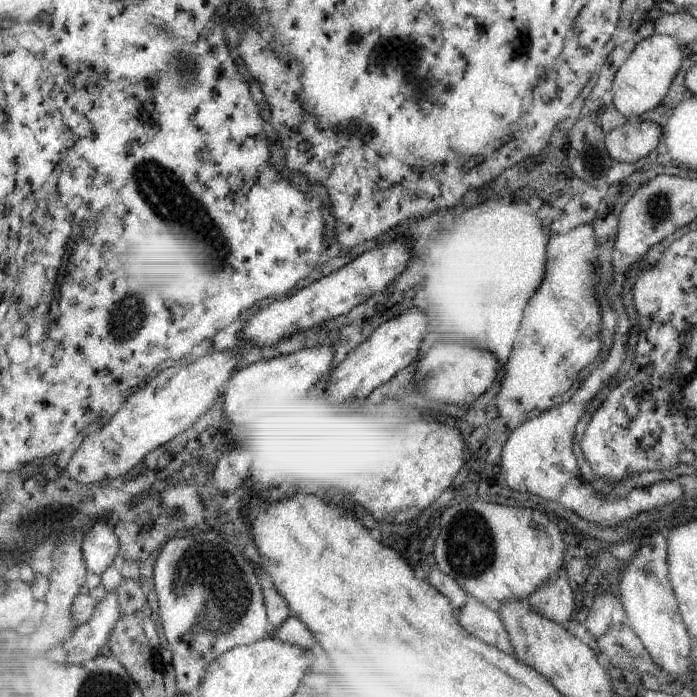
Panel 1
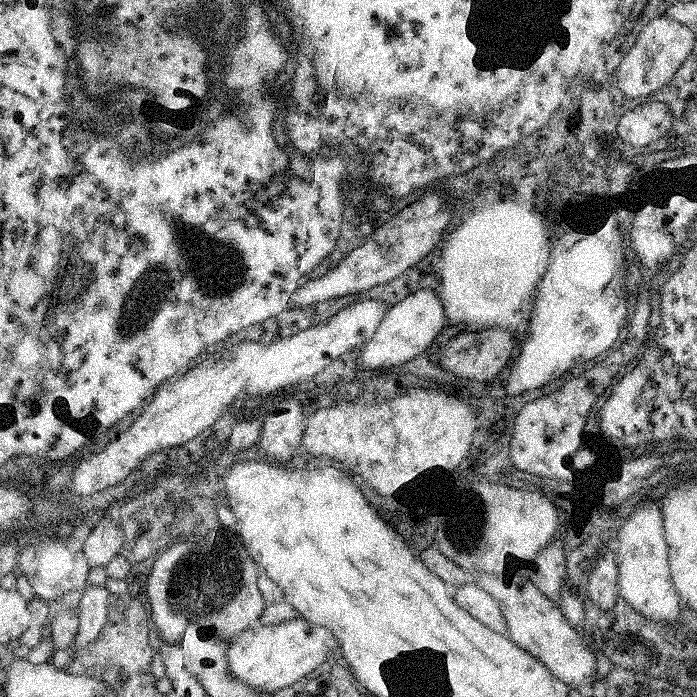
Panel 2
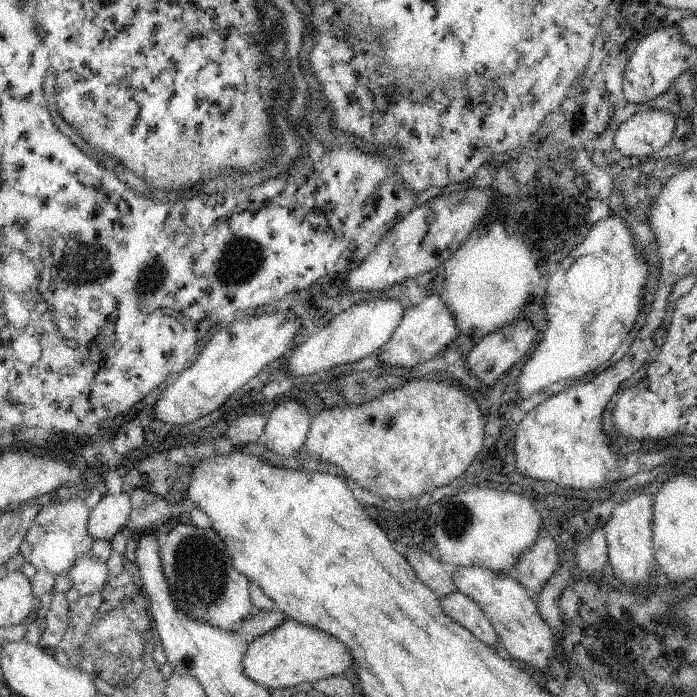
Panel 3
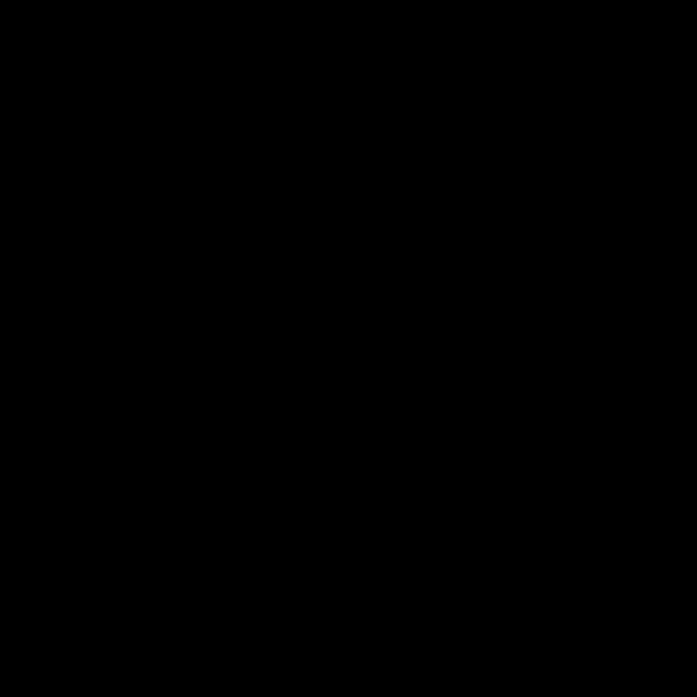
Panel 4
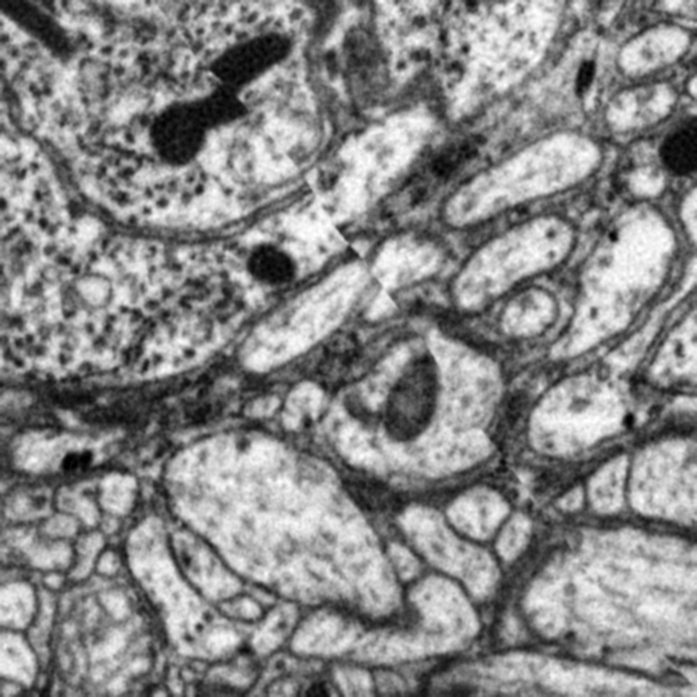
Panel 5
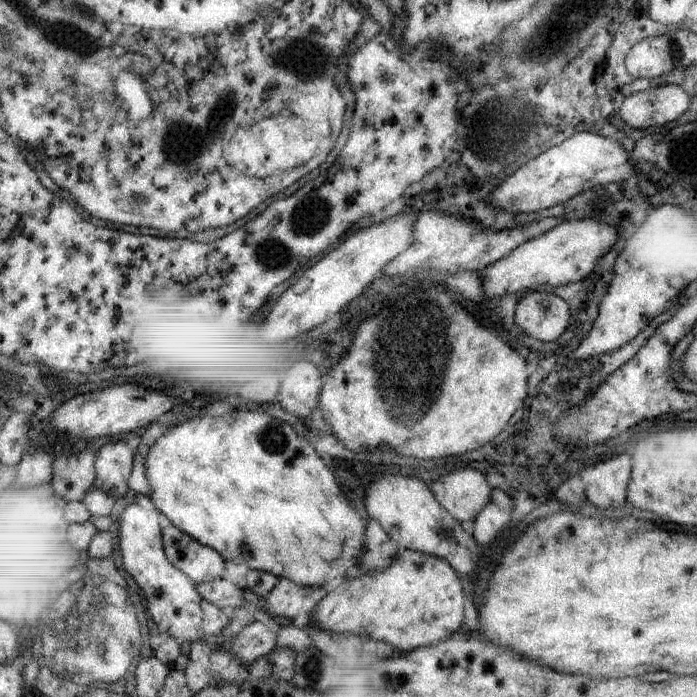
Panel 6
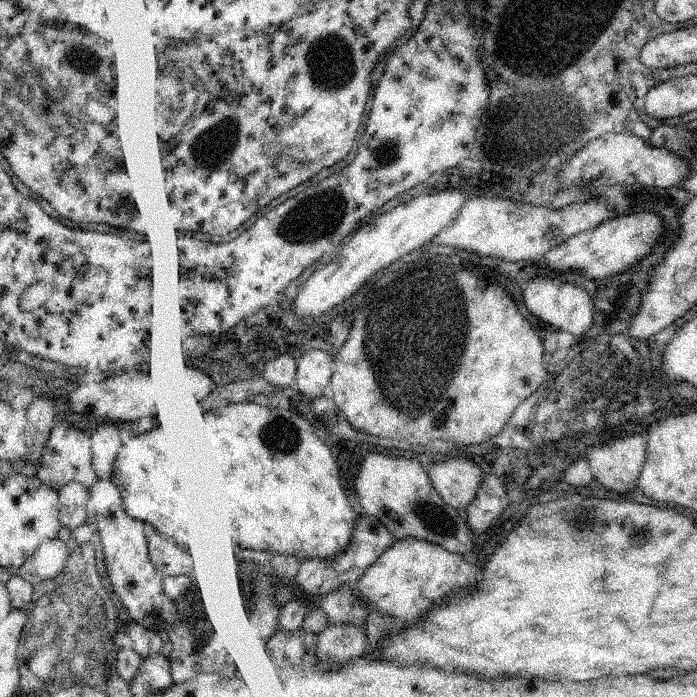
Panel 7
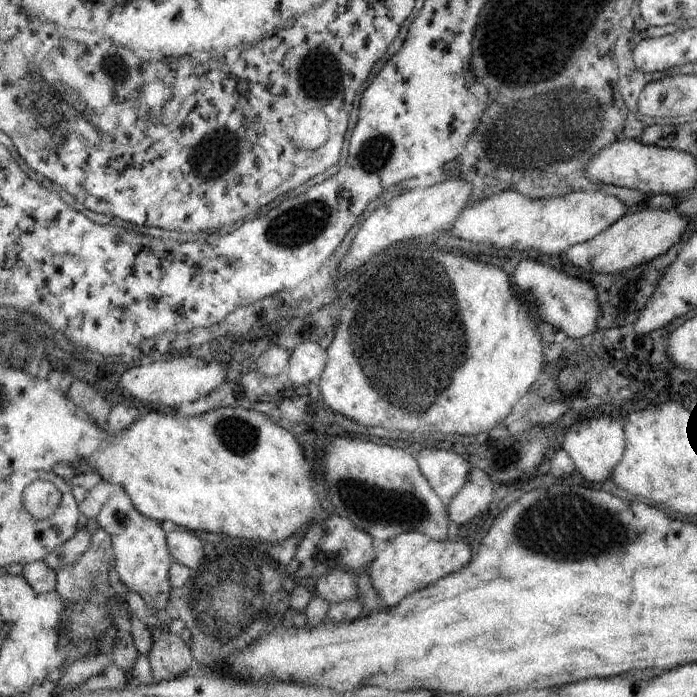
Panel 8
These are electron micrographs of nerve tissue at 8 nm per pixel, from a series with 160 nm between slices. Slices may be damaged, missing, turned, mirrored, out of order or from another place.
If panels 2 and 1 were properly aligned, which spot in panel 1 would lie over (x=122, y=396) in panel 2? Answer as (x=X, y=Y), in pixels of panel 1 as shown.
(x=125, y=383)

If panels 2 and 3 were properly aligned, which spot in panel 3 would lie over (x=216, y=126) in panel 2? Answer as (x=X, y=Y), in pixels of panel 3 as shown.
(x=219, y=113)

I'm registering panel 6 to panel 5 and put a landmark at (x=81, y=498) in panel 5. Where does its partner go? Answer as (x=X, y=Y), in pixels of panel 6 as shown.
(x=74, y=490)

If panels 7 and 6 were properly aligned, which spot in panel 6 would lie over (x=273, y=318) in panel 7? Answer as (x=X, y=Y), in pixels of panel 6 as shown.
(x=264, y=320)

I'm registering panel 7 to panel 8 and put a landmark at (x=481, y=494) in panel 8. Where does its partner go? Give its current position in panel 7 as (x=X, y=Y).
(x=485, y=493)

